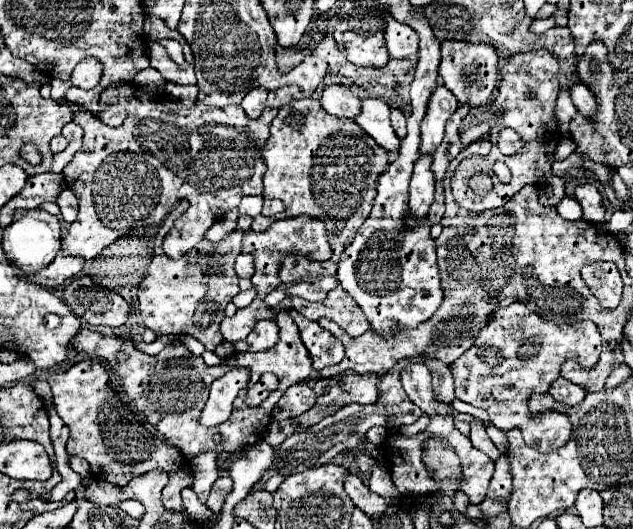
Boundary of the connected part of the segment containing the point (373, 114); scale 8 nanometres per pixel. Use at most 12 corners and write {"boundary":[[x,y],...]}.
{"boundary":[[363,99],[357,125],[385,151],[399,151],[391,127],[391,107],[381,99]]}

